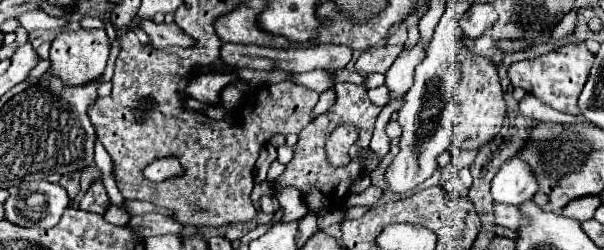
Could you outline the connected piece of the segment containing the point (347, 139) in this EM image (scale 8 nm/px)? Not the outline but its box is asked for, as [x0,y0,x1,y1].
[326,125,358,165]

